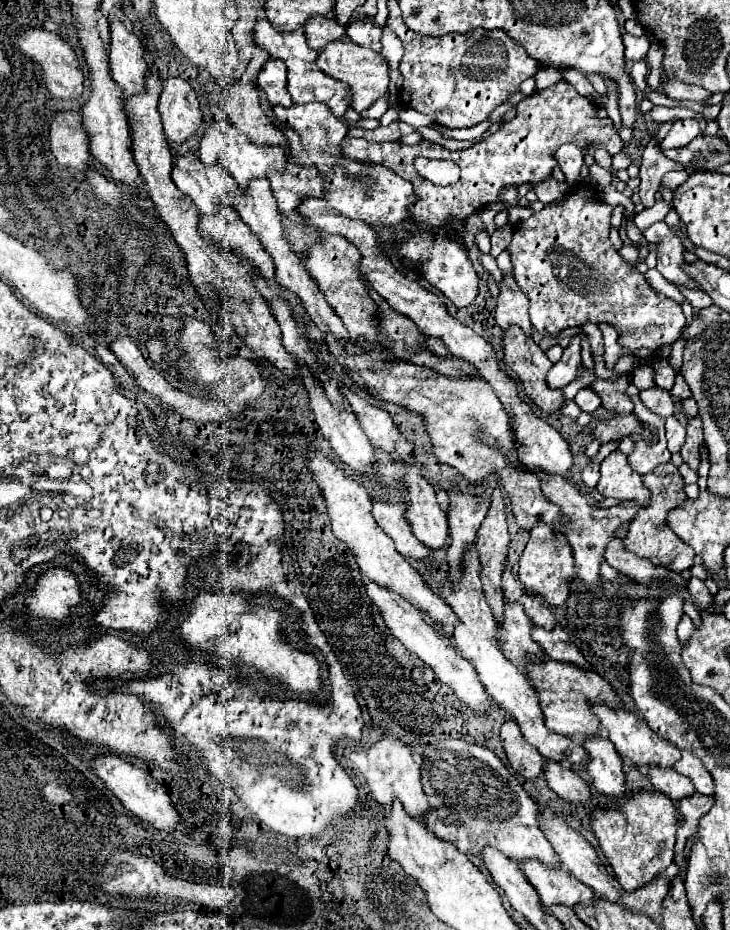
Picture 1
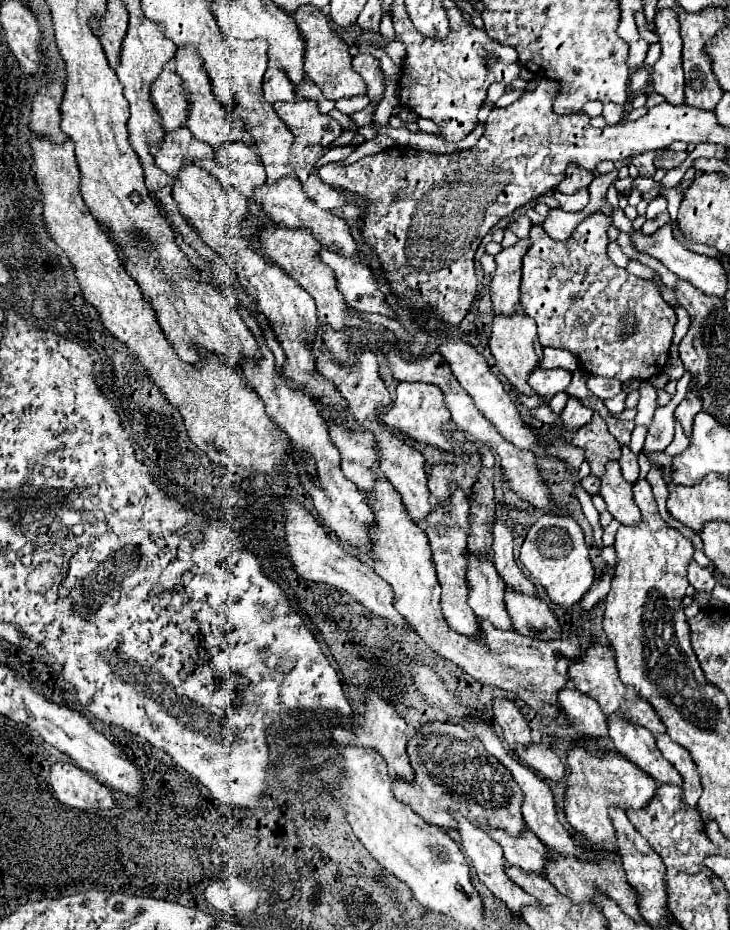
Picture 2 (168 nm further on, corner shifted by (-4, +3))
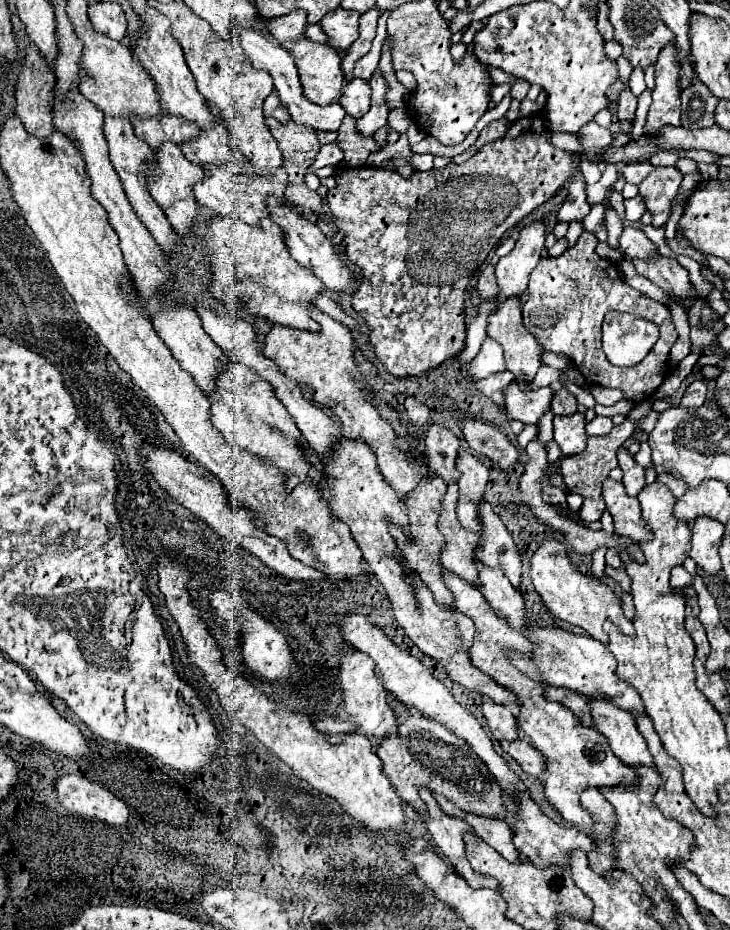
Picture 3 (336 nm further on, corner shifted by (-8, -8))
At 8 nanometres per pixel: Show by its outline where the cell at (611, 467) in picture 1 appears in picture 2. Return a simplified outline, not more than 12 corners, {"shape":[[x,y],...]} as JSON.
{"shape":[[617,461],[605,465],[599,493],[619,523],[637,525],[641,511],[633,485]]}

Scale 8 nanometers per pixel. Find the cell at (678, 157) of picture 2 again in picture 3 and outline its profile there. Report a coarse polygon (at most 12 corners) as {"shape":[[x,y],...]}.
{"shape":[[657,166],[639,194],[653,212],[653,226],[669,218],[683,174]]}

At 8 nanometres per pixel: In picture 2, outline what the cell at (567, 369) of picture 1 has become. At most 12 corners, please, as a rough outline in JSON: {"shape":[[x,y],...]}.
{"shape":[[565,369],[541,371],[529,375],[531,389],[549,401],[571,383]]}

